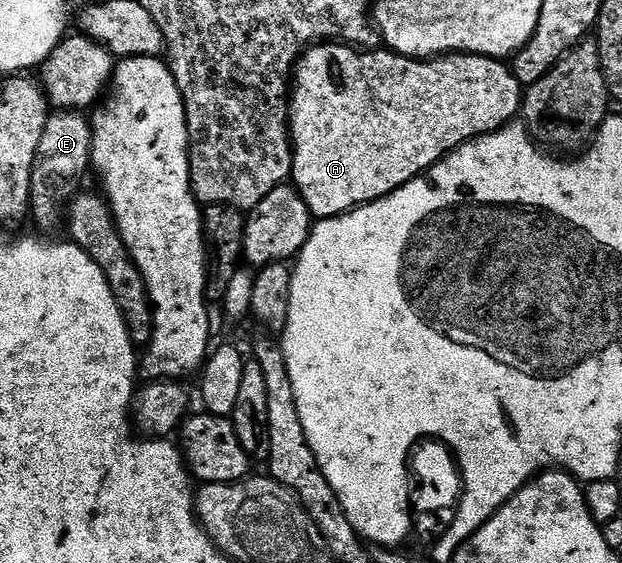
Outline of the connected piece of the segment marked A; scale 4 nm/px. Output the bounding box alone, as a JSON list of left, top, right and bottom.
[289,40,524,219]

